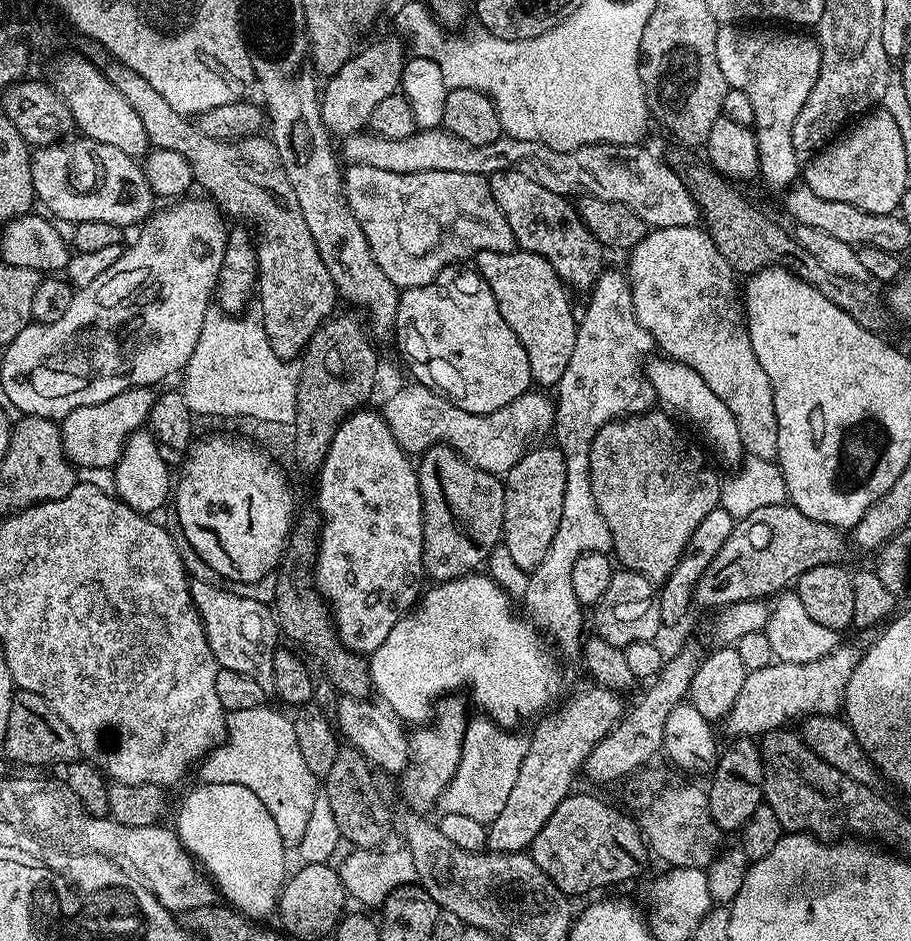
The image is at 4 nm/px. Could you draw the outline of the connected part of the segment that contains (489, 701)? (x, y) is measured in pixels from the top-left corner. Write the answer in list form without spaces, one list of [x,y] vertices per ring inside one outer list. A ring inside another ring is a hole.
[[[469,574],[459,576],[457,580],[433,583],[433,588],[429,592],[427,589],[415,607],[405,612],[394,630],[386,634],[386,642],[367,657],[375,695],[380,695],[377,697],[401,721],[412,723],[412,726],[423,725],[427,721],[424,719],[427,716],[429,719],[433,711],[434,701],[455,693],[463,684],[472,684],[471,703],[476,703],[485,717],[491,717],[507,730],[521,727],[520,716],[532,716],[535,712],[544,714],[556,704],[554,702],[564,688],[557,653],[527,615],[519,616],[512,609],[511,598],[490,577],[480,575]]]

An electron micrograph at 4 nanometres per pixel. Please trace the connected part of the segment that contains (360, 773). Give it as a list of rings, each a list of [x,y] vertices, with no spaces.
[[[342,746],[334,758],[333,768],[324,777],[322,784],[322,790],[333,807],[334,819],[341,837],[357,849],[373,850],[390,832],[390,816],[371,771],[373,772],[370,762],[360,751],[351,746]]]

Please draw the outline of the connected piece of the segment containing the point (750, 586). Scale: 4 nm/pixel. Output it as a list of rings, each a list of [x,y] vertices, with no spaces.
[[[790,502],[762,506],[762,510],[736,520],[730,538],[726,538],[722,550],[714,554],[714,562],[698,578],[695,603],[719,610],[732,603],[775,597],[803,572],[823,564],[840,564],[848,548],[849,541],[841,529],[806,518]]]

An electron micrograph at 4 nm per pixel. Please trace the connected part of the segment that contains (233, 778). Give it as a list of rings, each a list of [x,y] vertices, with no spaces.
[[[279,707],[234,710],[227,713],[224,739],[200,761],[200,784],[237,784],[246,786],[270,810],[270,818],[278,825],[285,846],[298,846],[306,831],[314,798],[318,791],[318,778],[310,774],[310,766],[298,750],[298,737],[294,735],[292,716],[283,716]]]

